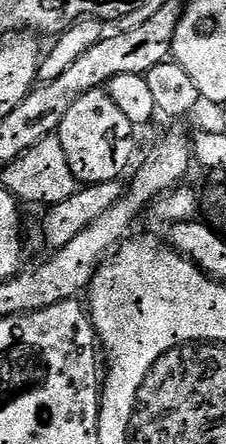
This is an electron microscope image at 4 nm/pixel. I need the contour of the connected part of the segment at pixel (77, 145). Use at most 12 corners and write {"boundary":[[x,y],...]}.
{"boundary":[[106,89],[85,92],[57,131],[76,181],[122,179],[133,123]]}

